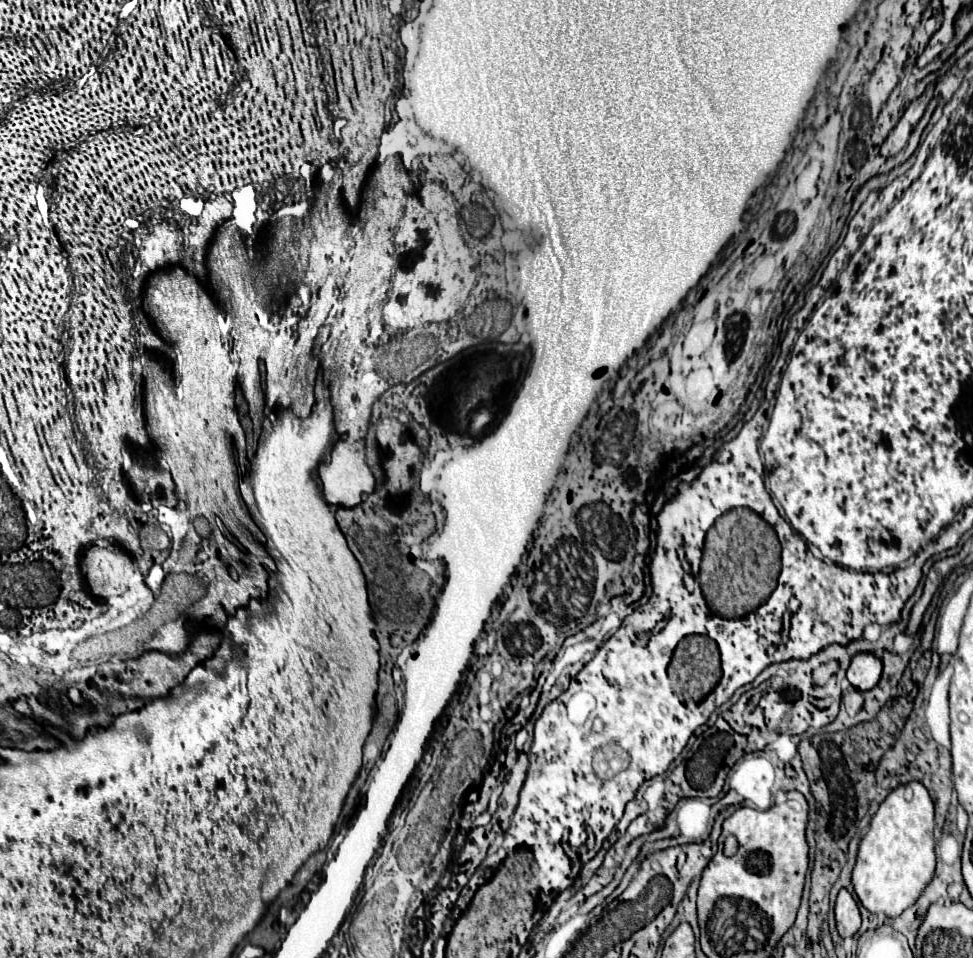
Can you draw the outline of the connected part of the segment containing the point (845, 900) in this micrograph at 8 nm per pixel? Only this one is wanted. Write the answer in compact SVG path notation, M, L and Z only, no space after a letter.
M845 888L839 890L837 902L835 902L835 920L837 920L837 932L841 938L857 934L857 930L861 926L859 906Z

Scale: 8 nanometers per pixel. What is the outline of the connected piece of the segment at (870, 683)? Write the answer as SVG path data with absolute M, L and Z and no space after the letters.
M859 652L851 658L847 678L857 690L865 692L865 690L871 690L873 686L877 686L877 682L881 680L881 672L883 672L881 658L877 658L871 652Z

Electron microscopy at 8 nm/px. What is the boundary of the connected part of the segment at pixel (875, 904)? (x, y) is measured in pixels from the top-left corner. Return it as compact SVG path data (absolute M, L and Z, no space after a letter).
M913 782L913 798L907 802L905 796L905 786L897 786L895 790L889 792L889 796L881 802L877 814L871 818L869 832L859 844L859 854L857 862L853 868L853 886L855 894L861 900L861 904L873 912L873 914L885 914L889 918L899 916L903 910L915 904L923 888L931 882L933 870L935 870L935 840L933 840L933 800L929 798L927 788L921 782Z

